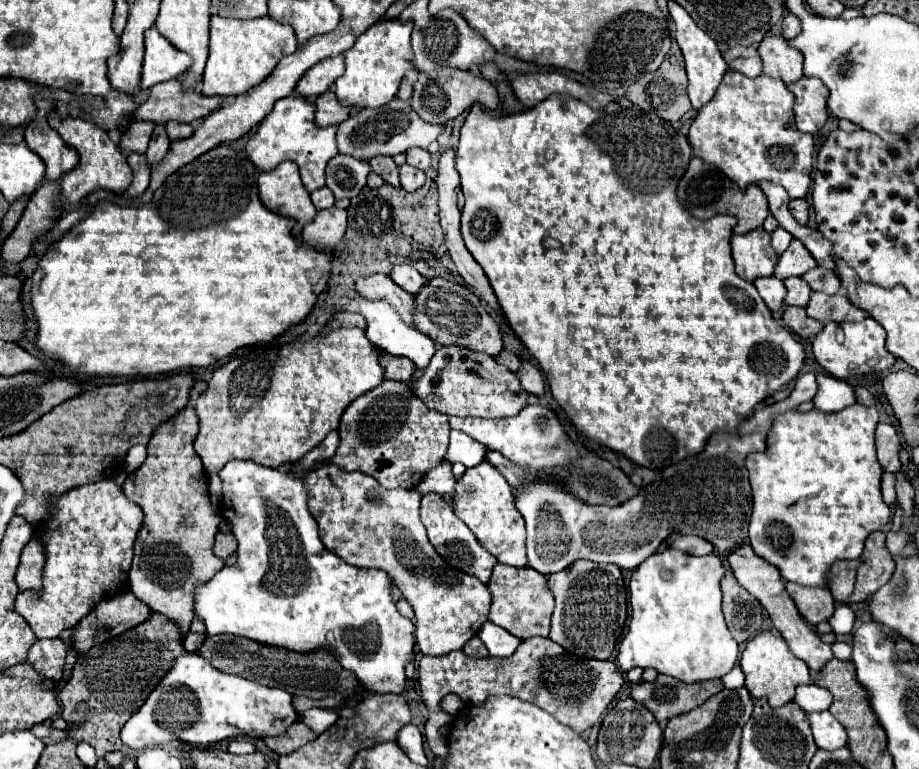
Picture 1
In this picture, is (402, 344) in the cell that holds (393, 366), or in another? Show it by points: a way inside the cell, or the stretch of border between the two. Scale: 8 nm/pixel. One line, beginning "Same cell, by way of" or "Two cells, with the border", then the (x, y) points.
Two cells, with the border (380, 352), (386, 351), (387, 353), (392, 355), (404, 356), (408, 359), (411, 359), (416, 364), (417, 367), (417, 371), (413, 374), (413, 381)

